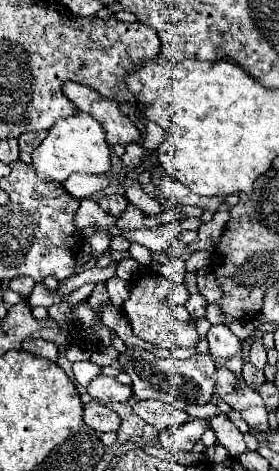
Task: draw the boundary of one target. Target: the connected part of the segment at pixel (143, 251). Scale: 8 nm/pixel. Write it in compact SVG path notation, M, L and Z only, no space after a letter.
M132 242L129 252L140 265L148 266L151 263L151 252L146 247Z

